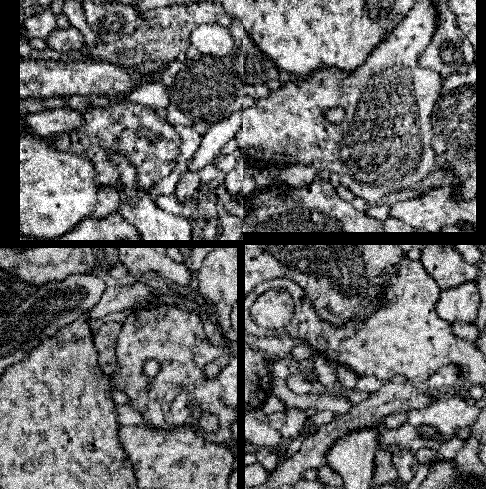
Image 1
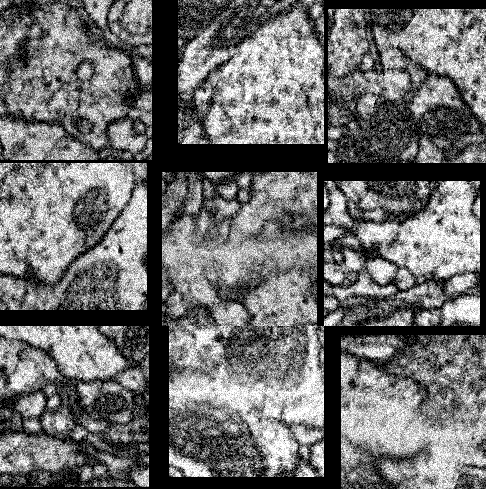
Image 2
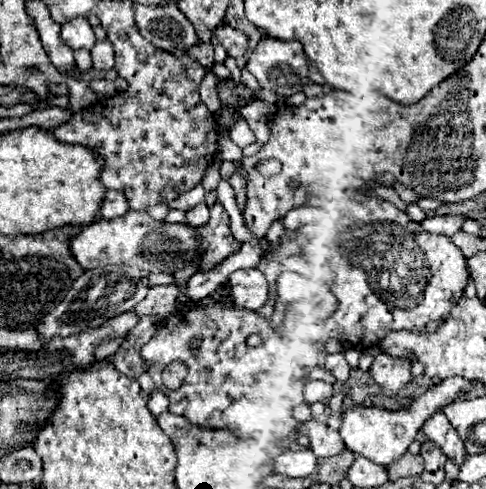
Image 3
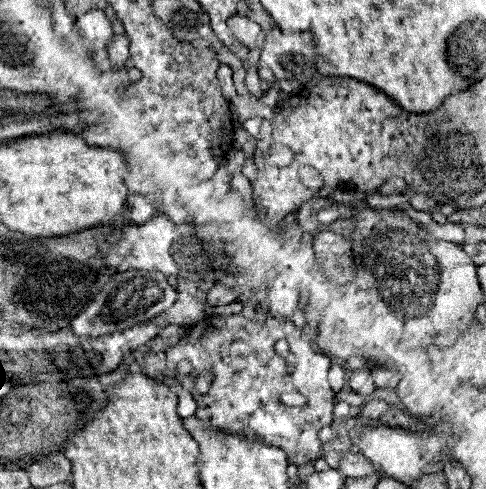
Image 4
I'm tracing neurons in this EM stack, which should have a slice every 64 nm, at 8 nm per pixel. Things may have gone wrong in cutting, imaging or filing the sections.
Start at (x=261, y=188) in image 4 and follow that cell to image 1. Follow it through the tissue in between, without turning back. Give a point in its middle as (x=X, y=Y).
(x=385, y=145)

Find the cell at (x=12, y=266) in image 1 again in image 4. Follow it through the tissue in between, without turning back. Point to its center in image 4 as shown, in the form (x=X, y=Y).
(x=239, y=255)

